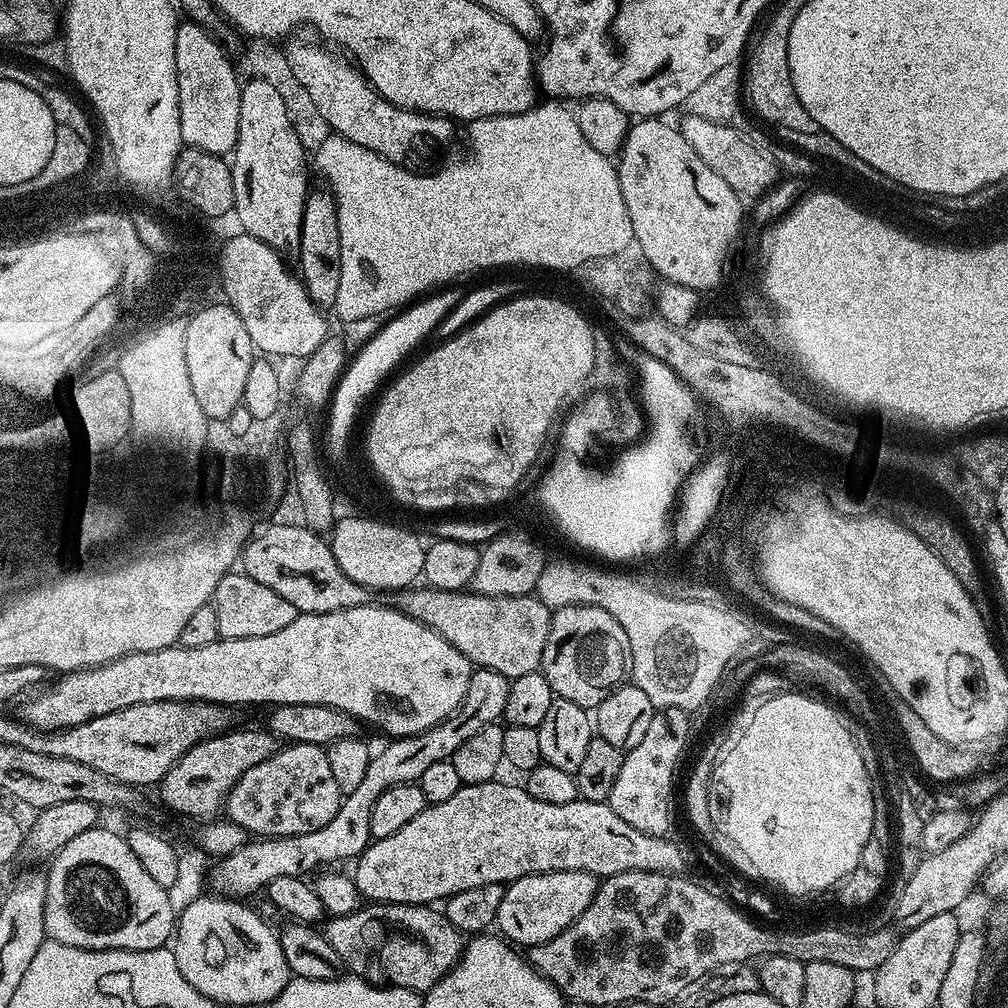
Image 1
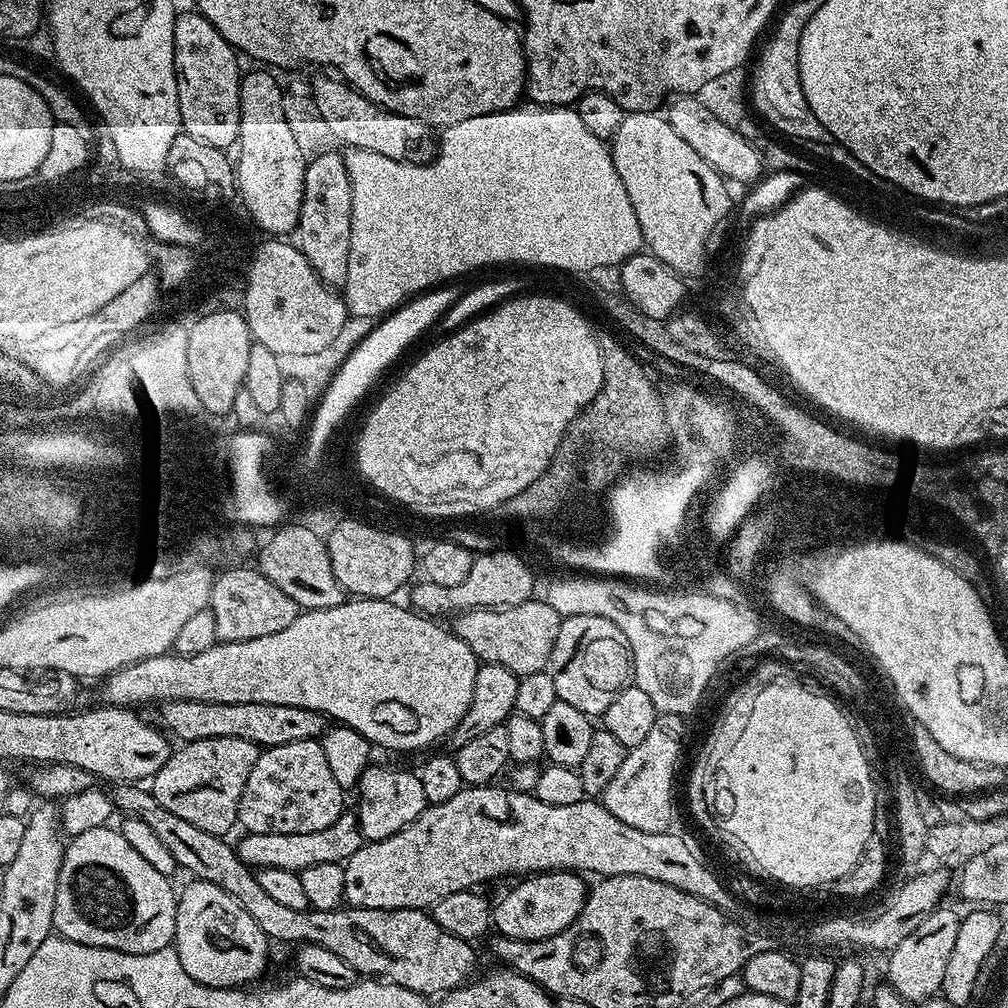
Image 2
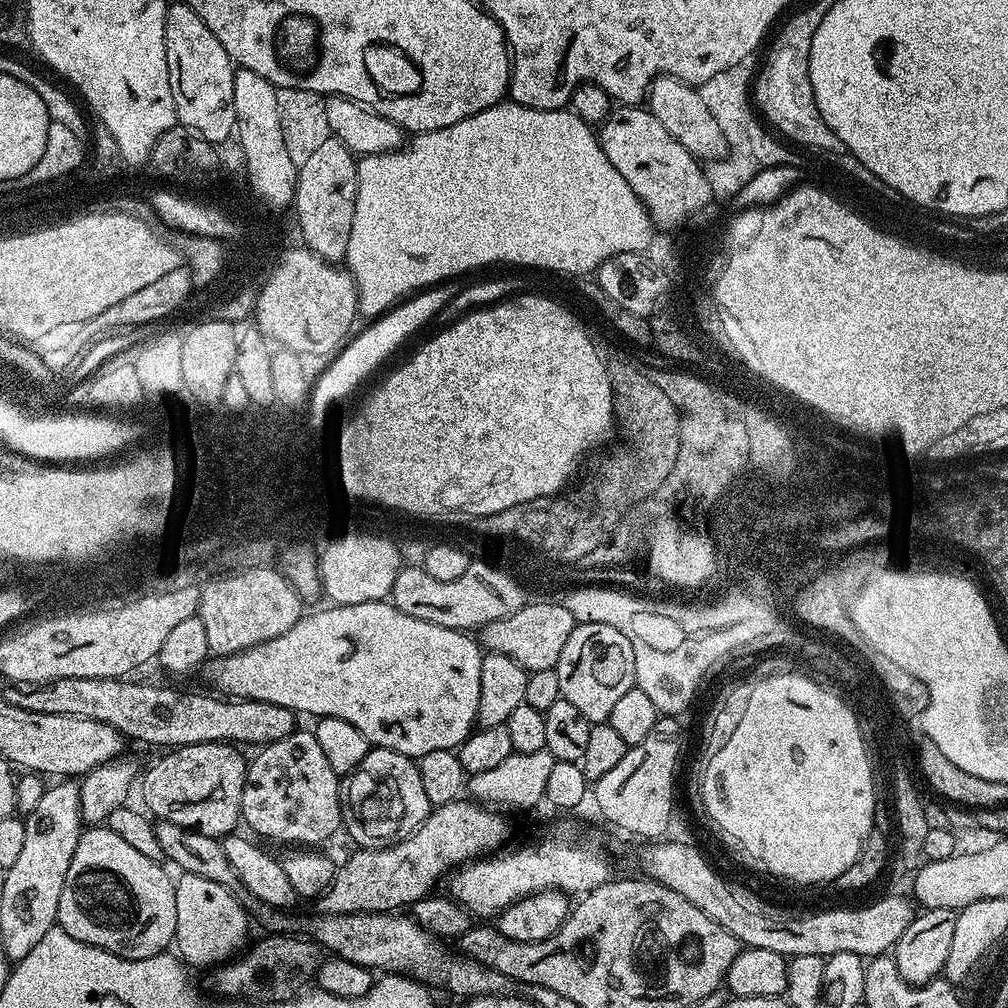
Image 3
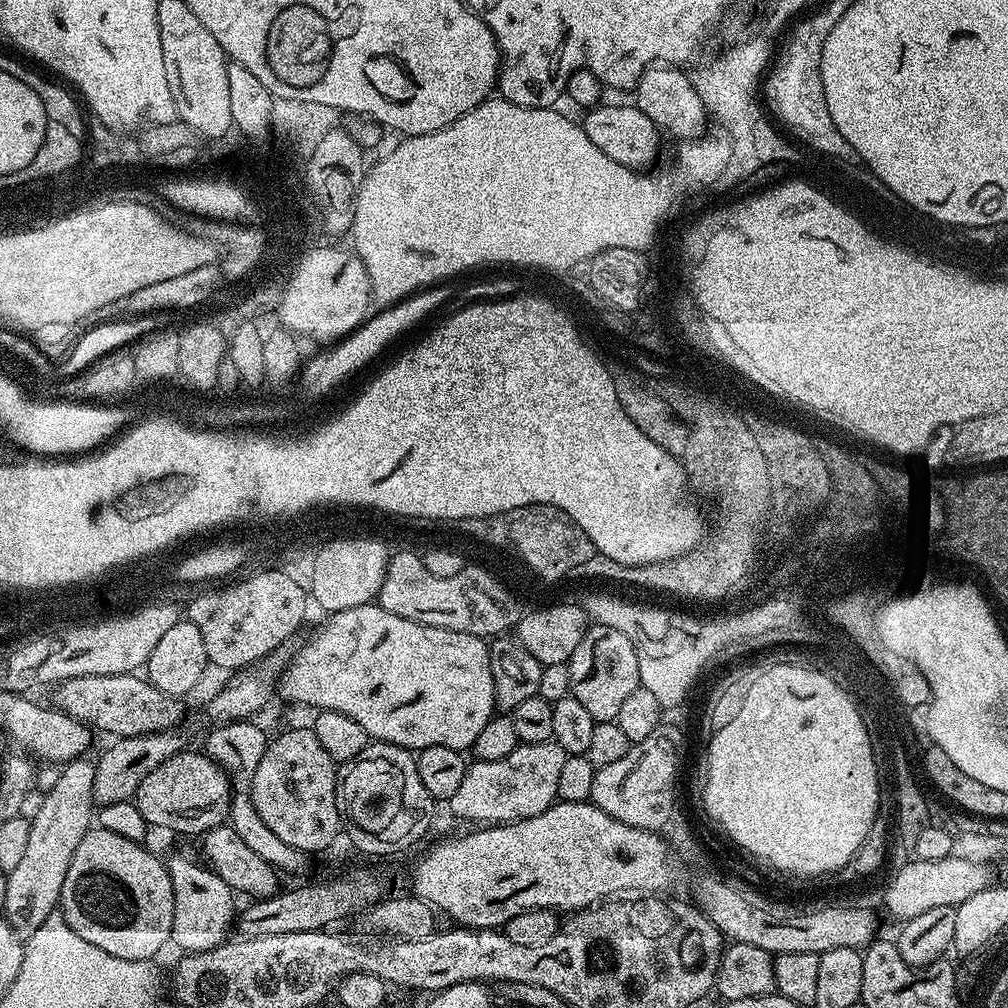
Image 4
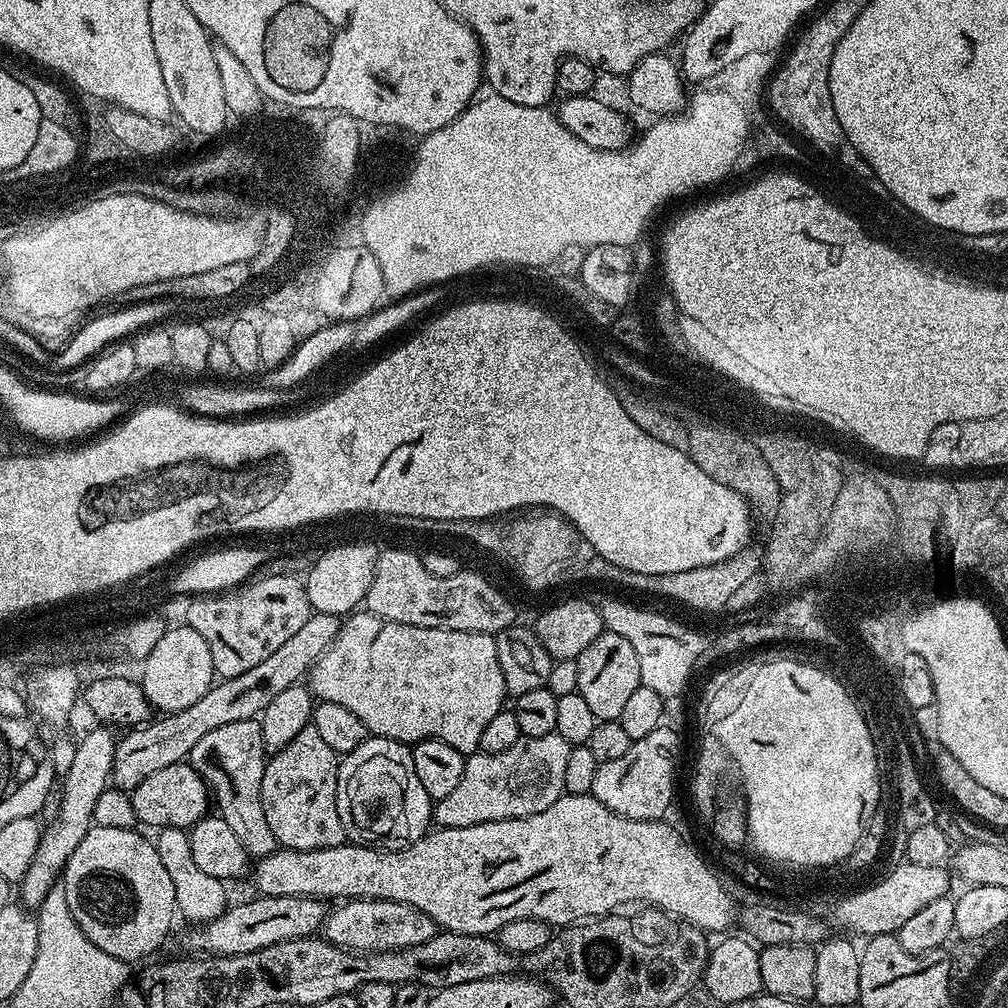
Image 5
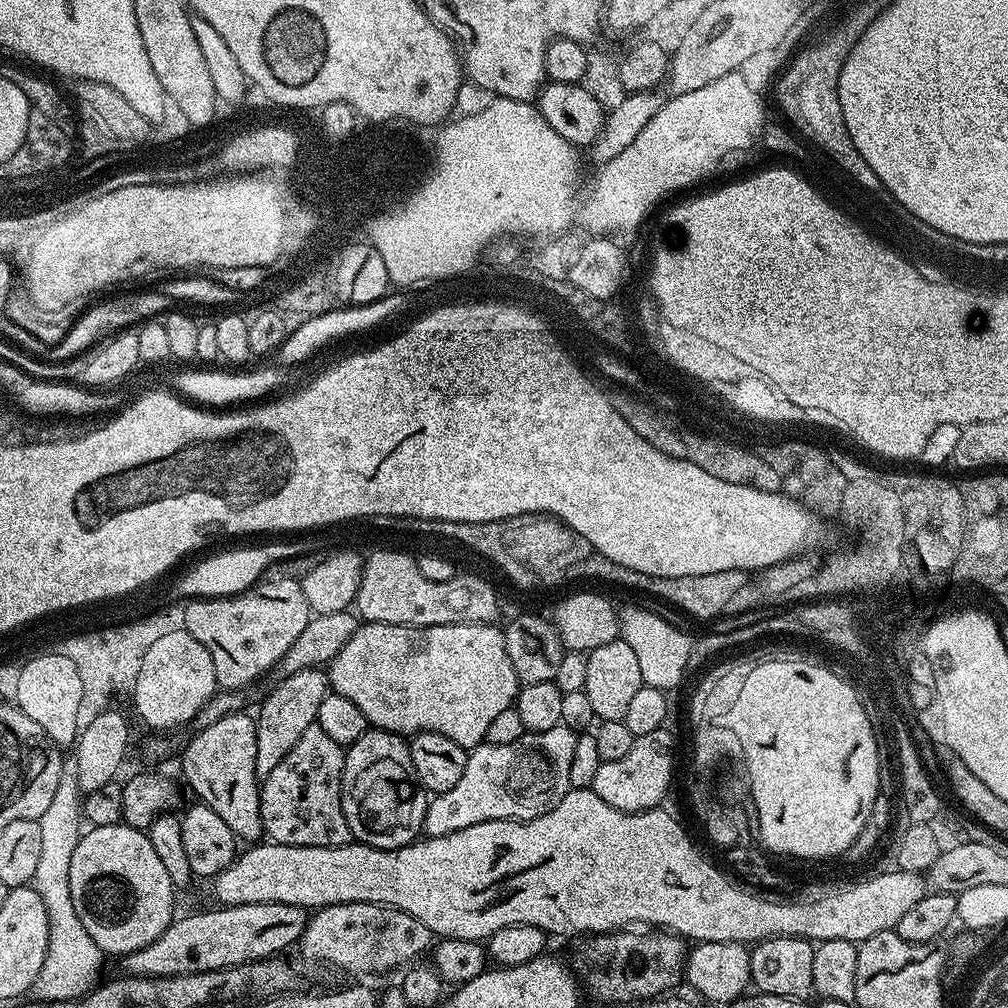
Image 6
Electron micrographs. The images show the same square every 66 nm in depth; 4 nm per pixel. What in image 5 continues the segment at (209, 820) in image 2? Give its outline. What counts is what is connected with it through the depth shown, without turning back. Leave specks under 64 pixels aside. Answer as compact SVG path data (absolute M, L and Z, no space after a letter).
M187 762L166 766L163 770L150 774L150 778L142 778L142 782L138 782L138 786L131 789L130 795L137 821L141 825L149 824L152 830L161 828L188 830L210 812L208 785Z

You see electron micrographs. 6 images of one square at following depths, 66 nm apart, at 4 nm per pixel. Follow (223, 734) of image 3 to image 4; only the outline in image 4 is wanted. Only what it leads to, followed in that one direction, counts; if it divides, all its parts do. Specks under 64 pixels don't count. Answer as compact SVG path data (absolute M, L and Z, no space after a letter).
M90 674L62 680L55 685L51 703L81 720L97 733L109 732L112 738L121 736L141 736L165 732L179 725L184 716L184 708L177 697L158 690L143 675L126 674Z

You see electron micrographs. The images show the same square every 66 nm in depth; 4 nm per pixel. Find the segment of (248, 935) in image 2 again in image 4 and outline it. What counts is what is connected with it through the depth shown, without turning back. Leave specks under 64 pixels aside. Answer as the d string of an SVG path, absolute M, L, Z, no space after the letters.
M184 856L178 857L177 860L171 861L169 859L166 864L172 879L172 889L174 890L172 940L178 947L184 948L180 950L183 950L185 953L214 950L218 945L225 943L229 939L228 931L230 933L233 931L234 917L238 912L238 907L236 908L235 902L232 901L234 899L232 887L226 882L222 882L222 878L218 878L218 874L214 874L211 868L203 863L200 864L195 864L194 861L187 860Z

